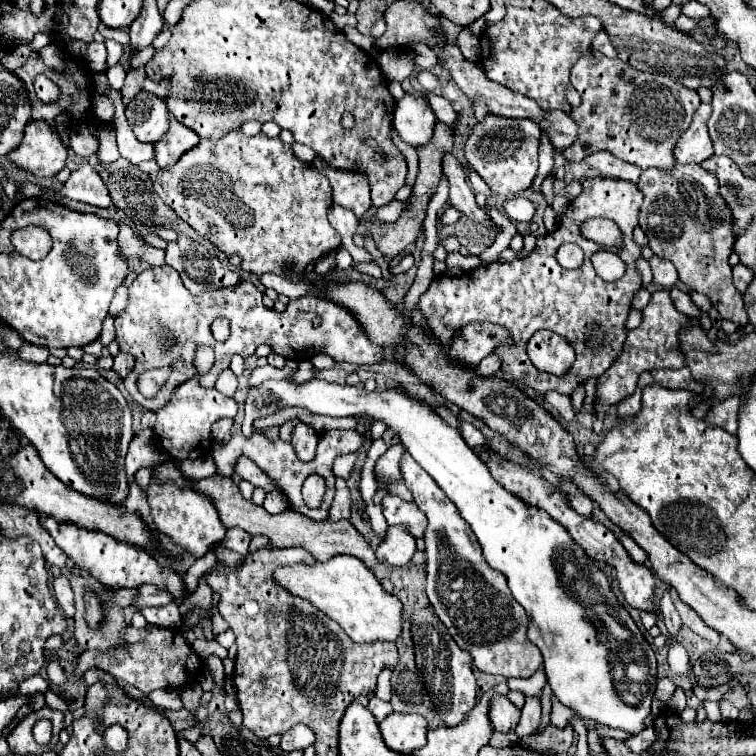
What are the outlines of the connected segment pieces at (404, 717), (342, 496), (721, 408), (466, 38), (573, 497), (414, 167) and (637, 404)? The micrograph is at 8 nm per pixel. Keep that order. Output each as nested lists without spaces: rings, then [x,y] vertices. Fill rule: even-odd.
[[[393,712],[379,722],[379,728],[385,744],[399,754],[411,754],[413,750],[425,746],[427,720],[421,714]]]
[[[337,478],[335,488],[337,488],[337,492],[335,492],[333,504],[329,508],[329,516],[327,516],[329,522],[337,522],[341,518],[349,518],[349,512],[351,512],[351,494],[349,494],[349,490],[345,486],[345,480]]]
[[[727,398],[709,410],[705,420],[709,424],[715,424],[715,426],[727,430],[729,434],[737,434],[737,420],[739,420],[741,406],[743,406],[743,398]]]
[[[463,28],[461,34],[457,36],[457,44],[463,52],[463,56],[471,62],[477,62],[479,58],[479,50],[481,50],[481,44],[479,44],[479,38],[469,30],[469,28]]]
[[[567,494],[567,498],[569,498],[569,502],[571,502],[571,506],[573,506],[573,510],[577,510],[579,514],[583,514],[583,516],[591,516],[591,512],[593,512],[593,502],[585,496],[585,494]]]
[[[392,129],[392,141],[394,145],[401,151],[407,163],[408,171],[405,184],[413,187],[419,170],[417,151],[415,148],[406,144],[400,138],[395,129]]]
[[[641,386],[635,390],[635,394],[631,394],[629,398],[625,398],[619,406],[617,406],[621,418],[625,422],[629,422],[633,418],[633,414],[637,414],[641,410]]]

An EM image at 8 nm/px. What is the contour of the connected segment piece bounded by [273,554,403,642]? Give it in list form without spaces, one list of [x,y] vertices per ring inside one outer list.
[[[339,554],[329,562],[293,564],[273,572],[273,582],[289,594],[311,602],[317,610],[335,620],[353,642],[395,642],[401,636],[401,602],[393,594],[385,592],[373,572],[355,556]]]

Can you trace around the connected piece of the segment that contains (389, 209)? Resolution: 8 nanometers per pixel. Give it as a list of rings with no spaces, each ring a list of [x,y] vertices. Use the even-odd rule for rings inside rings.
[[[397,200],[392,201],[388,205],[378,208],[377,212],[373,216],[365,217],[361,224],[366,224],[369,220],[382,220],[384,222],[395,222],[401,215],[403,206],[406,202],[399,202]]]

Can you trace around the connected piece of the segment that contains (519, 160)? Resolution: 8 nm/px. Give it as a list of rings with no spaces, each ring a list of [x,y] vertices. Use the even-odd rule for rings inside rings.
[[[487,114],[471,130],[463,146],[467,168],[477,172],[485,184],[501,196],[517,196],[531,188],[537,176],[537,156],[541,144],[541,128],[533,120],[501,118]]]

